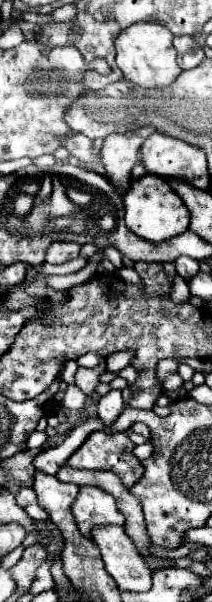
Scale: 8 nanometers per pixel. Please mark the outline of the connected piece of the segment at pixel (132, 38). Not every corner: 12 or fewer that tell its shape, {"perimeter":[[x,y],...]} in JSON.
{"perimeter":[[156,21],[120,31],[116,63],[142,89],[182,71],[174,35]]}

